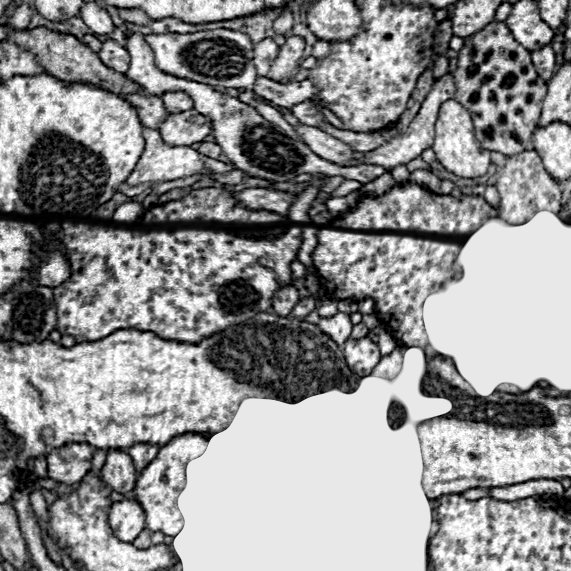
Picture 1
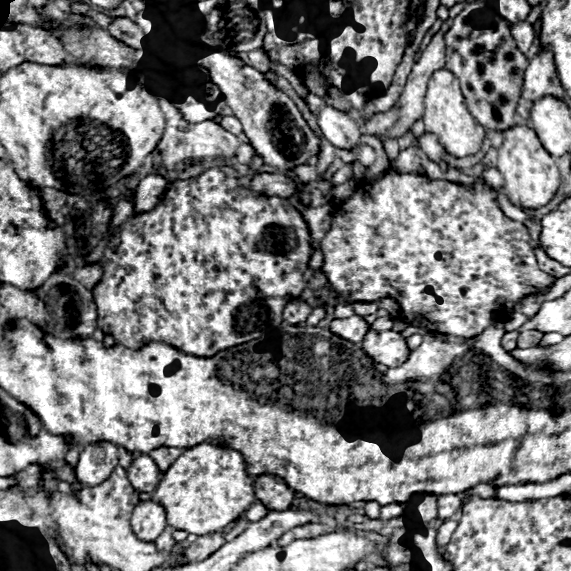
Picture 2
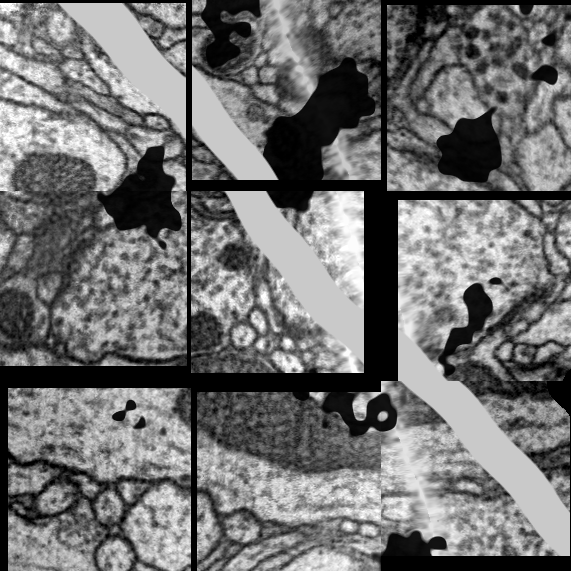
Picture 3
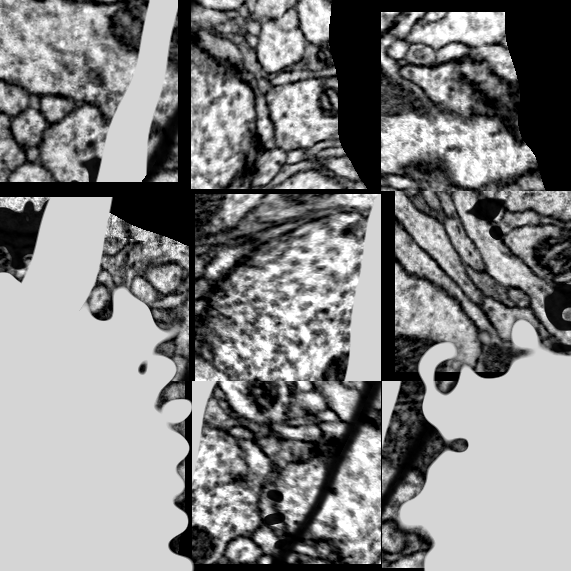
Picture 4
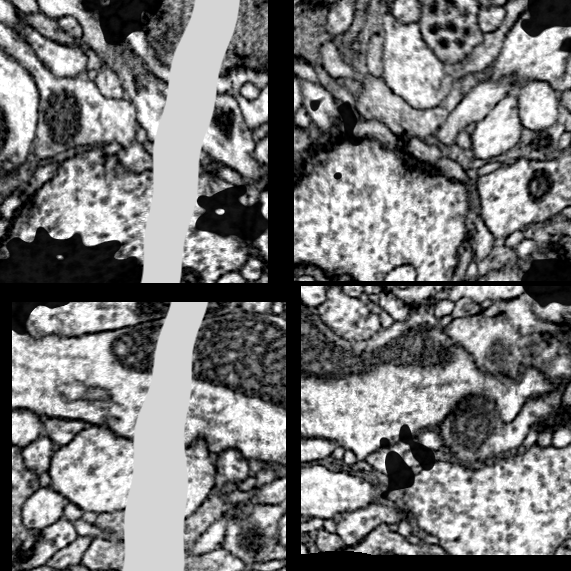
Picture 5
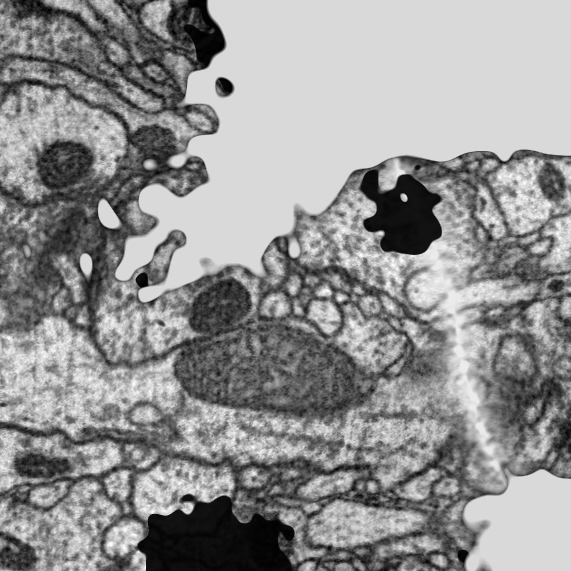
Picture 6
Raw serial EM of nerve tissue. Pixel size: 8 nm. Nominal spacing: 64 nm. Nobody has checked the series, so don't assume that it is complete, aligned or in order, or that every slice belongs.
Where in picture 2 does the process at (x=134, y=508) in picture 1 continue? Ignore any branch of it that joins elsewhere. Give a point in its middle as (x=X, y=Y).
(x=148, y=520)

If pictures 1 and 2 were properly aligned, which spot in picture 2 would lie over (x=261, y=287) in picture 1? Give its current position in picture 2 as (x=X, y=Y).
(x=276, y=303)

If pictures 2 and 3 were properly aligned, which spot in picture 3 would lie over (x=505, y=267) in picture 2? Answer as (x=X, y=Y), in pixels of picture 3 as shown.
(x=515, y=269)

